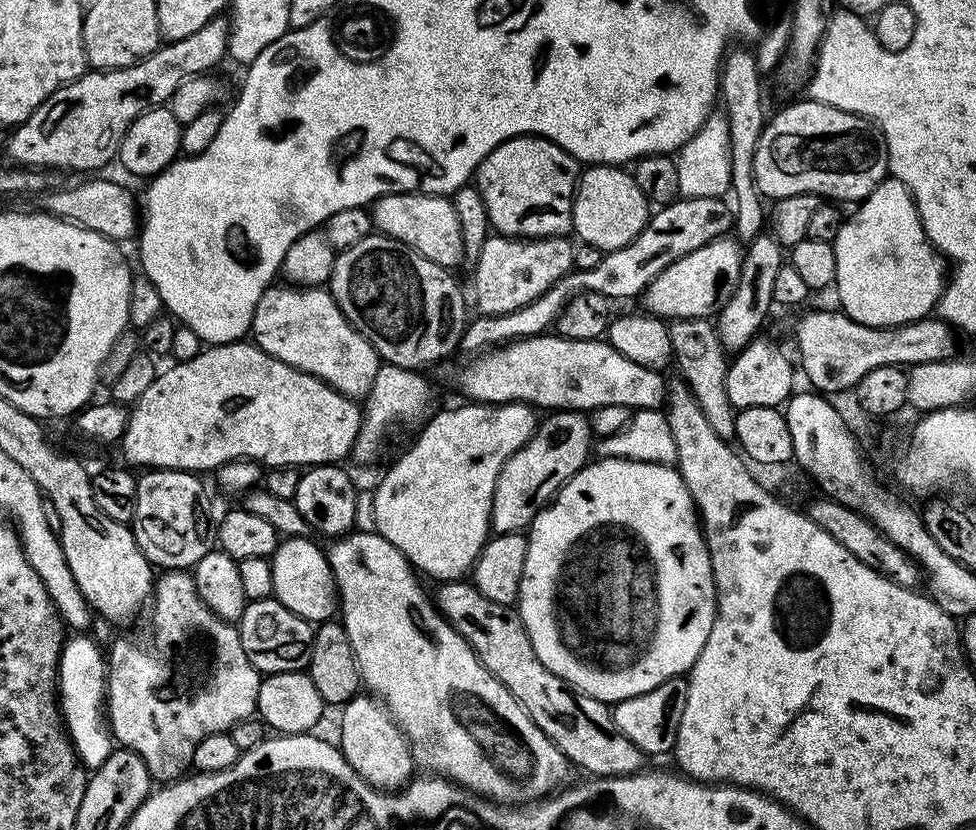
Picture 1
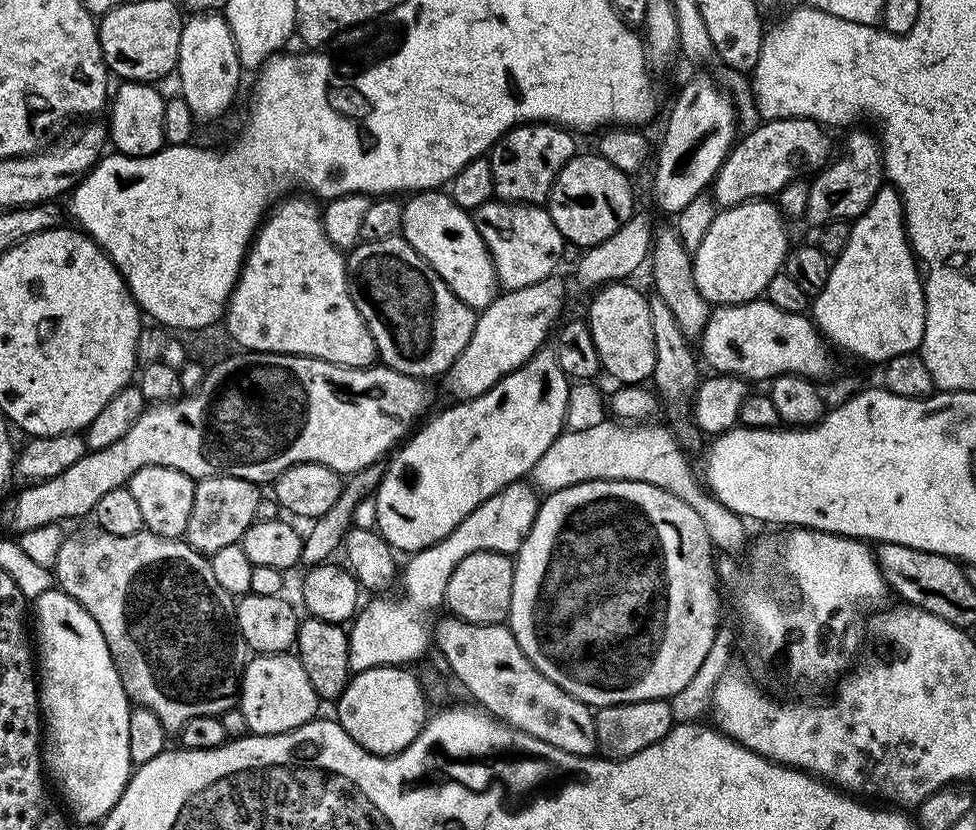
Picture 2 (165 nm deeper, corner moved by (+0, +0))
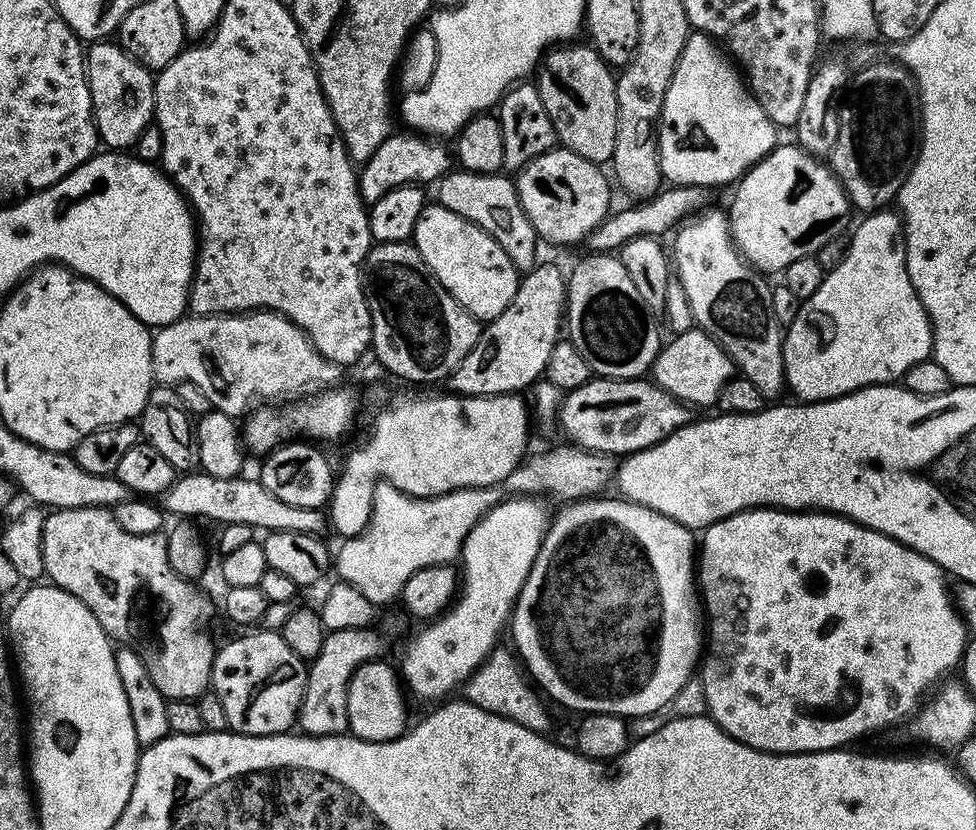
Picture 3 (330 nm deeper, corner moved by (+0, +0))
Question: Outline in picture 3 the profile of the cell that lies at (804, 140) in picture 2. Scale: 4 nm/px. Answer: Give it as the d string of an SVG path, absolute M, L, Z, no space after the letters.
M685 184L683 186L668 186L655 193L649 199L637 203L637 208L624 208L621 212L613 211L608 219L587 238L587 251L592 254L612 254L622 247L628 240L636 236L654 236L664 238L671 233L681 222L687 221L693 214L699 213L708 200L709 189L698 184Z

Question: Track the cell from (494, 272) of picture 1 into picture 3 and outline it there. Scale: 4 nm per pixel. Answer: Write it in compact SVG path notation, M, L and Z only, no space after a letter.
M452 170L439 181L438 187L438 203L446 210L454 210L454 214L474 222L483 232L490 234L490 238L494 238L494 242L498 242L498 246L506 250L517 272L523 274L536 267L538 237L530 218L526 218L526 210L522 210L516 185L511 179L507 180L504 174L491 176Z

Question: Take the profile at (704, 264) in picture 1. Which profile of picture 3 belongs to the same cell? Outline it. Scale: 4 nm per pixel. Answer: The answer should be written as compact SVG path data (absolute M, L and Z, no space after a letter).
M789 142L789 144L783 144L784 143L781 143L779 146L773 148L767 156L764 156L756 164L753 164L752 167L740 177L734 188L734 191L736 191L736 197L732 200L732 212L729 211L727 213L733 244L736 245L740 255L743 256L753 268L764 274L769 274L768 272L776 272L776 274L783 273L784 268L790 266L790 262L794 262L794 258L798 255L796 240L802 239L811 228L816 228L819 224L828 224L831 220L840 220L847 214L847 212L850 212L848 195L844 192L843 186L840 185L840 179L832 173L831 167L829 167L823 159L809 156L803 148L797 146L795 143Z

